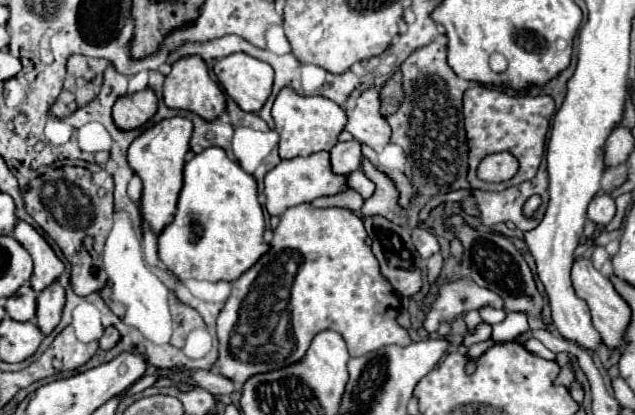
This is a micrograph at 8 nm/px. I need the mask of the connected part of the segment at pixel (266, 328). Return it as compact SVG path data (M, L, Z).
M310 203L296 205L280 215L280 225L278 231L274 229L270 251L234 281L232 293L218 315L216 331L220 355L216 363L224 377L242 387L252 375L276 371L304 359L312 339L328 329L342 335L350 357L366 355L384 345L406 347L412 339L396 321L400 307L400 293L384 279L384 275L380 275L378 259L372 255L370 245L366 245L364 223L358 215L344 207L316 209Z

